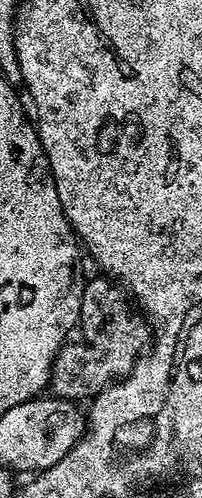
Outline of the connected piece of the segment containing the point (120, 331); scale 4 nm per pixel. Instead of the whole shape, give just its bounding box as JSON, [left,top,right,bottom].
[50,276,150,402]

